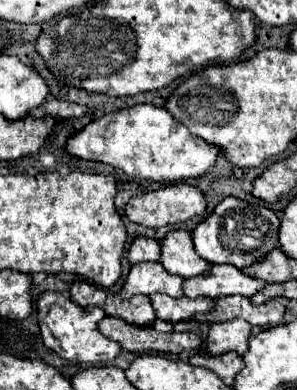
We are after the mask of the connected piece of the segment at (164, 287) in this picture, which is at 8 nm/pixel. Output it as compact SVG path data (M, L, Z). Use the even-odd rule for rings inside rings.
M161 263L133 265L121 289L121 297L131 299L137 293L141 295L165 293L169 297L183 297L183 277L167 273Z

